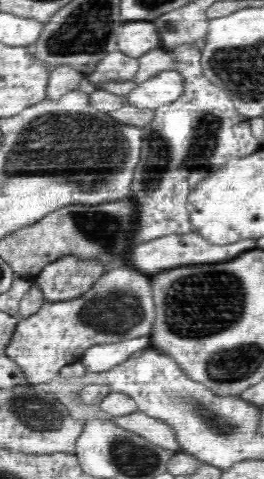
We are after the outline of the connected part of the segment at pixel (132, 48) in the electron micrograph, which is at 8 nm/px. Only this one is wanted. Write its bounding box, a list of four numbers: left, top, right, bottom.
[117,20,162,58]

